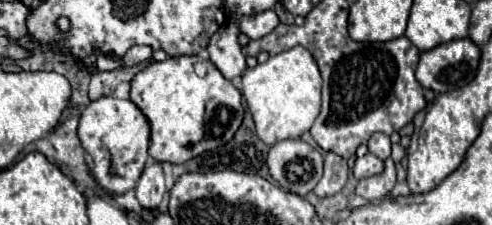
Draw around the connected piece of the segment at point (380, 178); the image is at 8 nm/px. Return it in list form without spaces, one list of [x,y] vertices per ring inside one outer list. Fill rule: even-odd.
[[[387,158],[385,172],[359,180],[355,192],[371,202],[379,202],[393,190],[393,186],[395,186],[395,163],[392,158]]]

